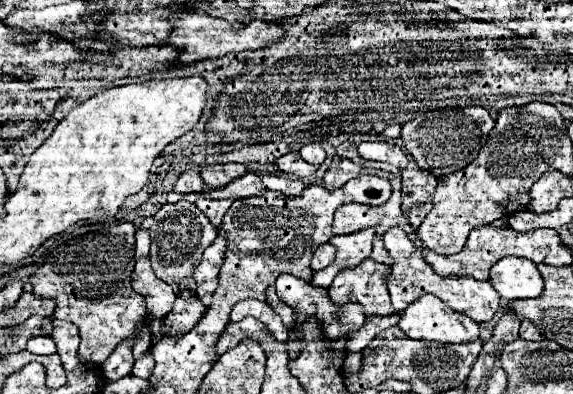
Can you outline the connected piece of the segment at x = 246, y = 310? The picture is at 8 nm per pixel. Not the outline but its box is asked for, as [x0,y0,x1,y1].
[230,298,288,342]

